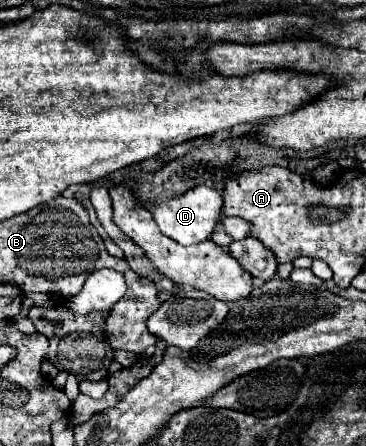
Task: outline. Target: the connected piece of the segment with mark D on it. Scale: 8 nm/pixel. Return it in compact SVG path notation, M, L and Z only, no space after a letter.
M199 184L179 196L167 198L167 202L159 204L159 208L161 208L159 214L163 214L163 234L169 238L175 238L179 244L185 244L185 246L207 240L211 236L215 224L219 222L221 204L223 204L221 194L205 184Z

